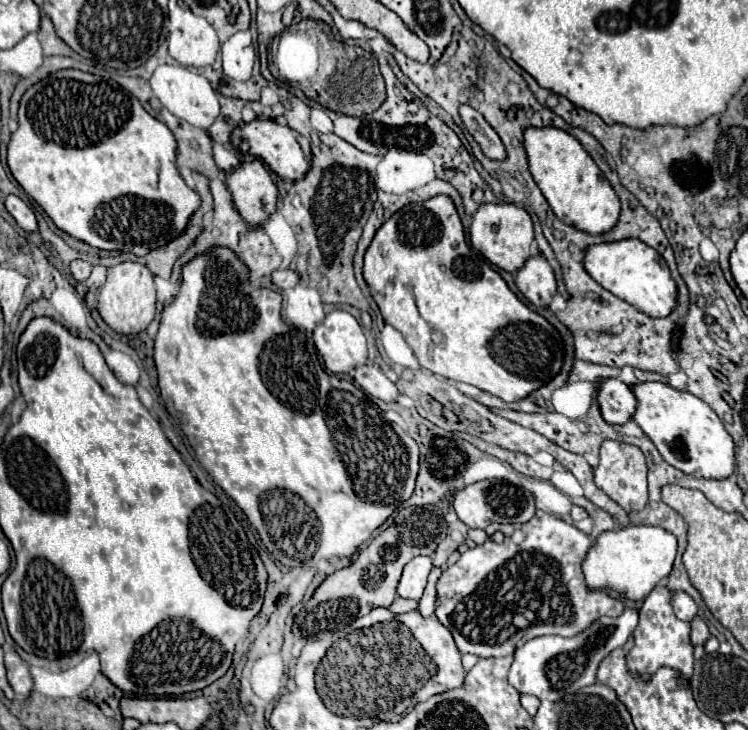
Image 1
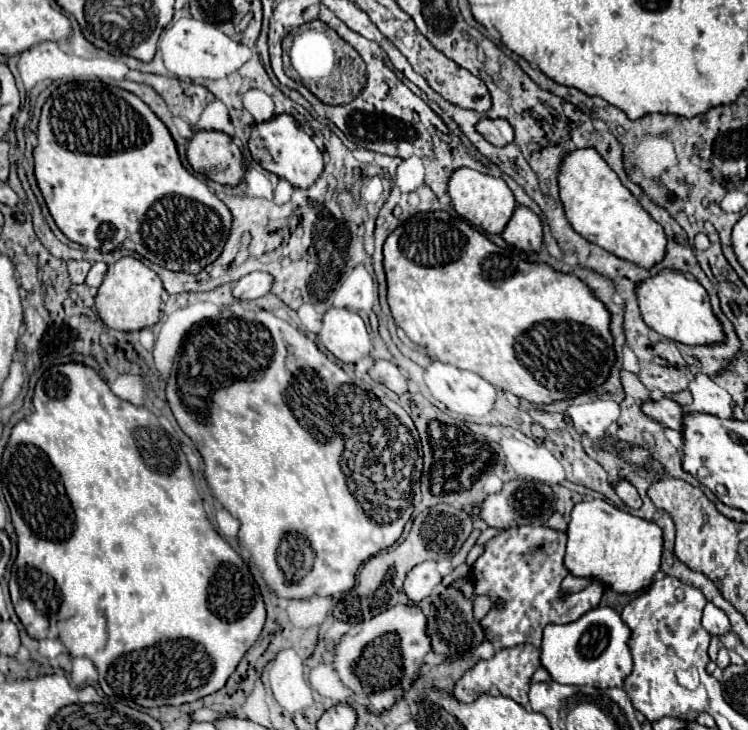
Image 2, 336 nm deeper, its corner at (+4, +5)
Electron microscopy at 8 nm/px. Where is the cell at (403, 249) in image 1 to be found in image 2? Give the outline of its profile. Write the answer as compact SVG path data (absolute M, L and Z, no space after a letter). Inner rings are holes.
M436 211L436 213L412 215L412 219L406 219L384 241L384 271L386 271L386 283L388 283L388 305L390 305L394 323L400 329L404 329L404 333L410 337L412 343L424 347L426 355L432 361L440 361L440 363L454 365L458 369L472 371L472 373L480 375L482 379L486 379L488 383L492 383L494 387L510 391L516 397L526 399L526 401L530 401L534 405L544 405L544 403L552 403L552 401L558 401L558 399L574 397L578 393L584 393L584 391L590 391L590 389L602 385L608 379L610 367L614 363L612 337L610 337L610 331L608 331L610 313L606 311L606 307L598 299L594 299L590 289L580 279L576 279L574 275L558 273L558 271L550 269L544 263L542 265L528 263L522 257L522 253L516 251L516 249L500 249L500 247L496 247L486 235L482 235L476 227L468 225L460 217L452 217L446 211Z

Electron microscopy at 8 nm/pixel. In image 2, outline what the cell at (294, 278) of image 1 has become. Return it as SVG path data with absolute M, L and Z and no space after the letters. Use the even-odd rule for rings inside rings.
M254 271L236 283L232 293L238 299L256 299L266 295L272 289L272 283L274 283L272 275L268 275L266 271Z

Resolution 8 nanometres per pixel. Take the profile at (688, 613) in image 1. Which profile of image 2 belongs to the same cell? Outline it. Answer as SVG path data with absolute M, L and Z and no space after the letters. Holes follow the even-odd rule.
M706 603L706 607L704 607L702 627L704 627L710 635L722 635L722 633L730 631L728 617L724 615L724 611L720 611L720 609L718 609L716 605L712 605L712 603Z

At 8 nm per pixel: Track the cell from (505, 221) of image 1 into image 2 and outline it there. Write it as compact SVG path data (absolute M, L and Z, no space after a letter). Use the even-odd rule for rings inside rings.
M468 167L454 171L454 175L450 177L450 183L448 183L448 195L452 199L456 213L462 219L466 219L478 231L492 233L492 235L498 235L504 231L504 227L508 225L508 219L512 217L512 211L516 211L516 207L518 207L514 193L502 179L478 173Z

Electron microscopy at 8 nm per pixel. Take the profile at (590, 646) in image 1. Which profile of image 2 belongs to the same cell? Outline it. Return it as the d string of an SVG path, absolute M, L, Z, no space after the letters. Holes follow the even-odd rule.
M596 607L572 623L548 625L544 629L544 637L542 637L542 645L540 645L540 665L550 673L552 681L556 681L556 683L592 685L592 687L600 687L600 689L622 687L624 677L628 677L632 671L632 653L628 651L630 637L632 637L632 631L622 621L620 613L616 613L612 607Z

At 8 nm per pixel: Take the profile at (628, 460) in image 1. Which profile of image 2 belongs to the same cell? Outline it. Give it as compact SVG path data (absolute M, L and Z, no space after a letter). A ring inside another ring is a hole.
M620 479L618 483L616 483L616 487L614 487L614 491L616 491L616 495L628 505L628 507L632 507L632 509L638 509L640 505L642 505L642 499L640 499L640 495L638 495L638 491L636 491L636 487L630 483L630 481L626 481L626 479Z

